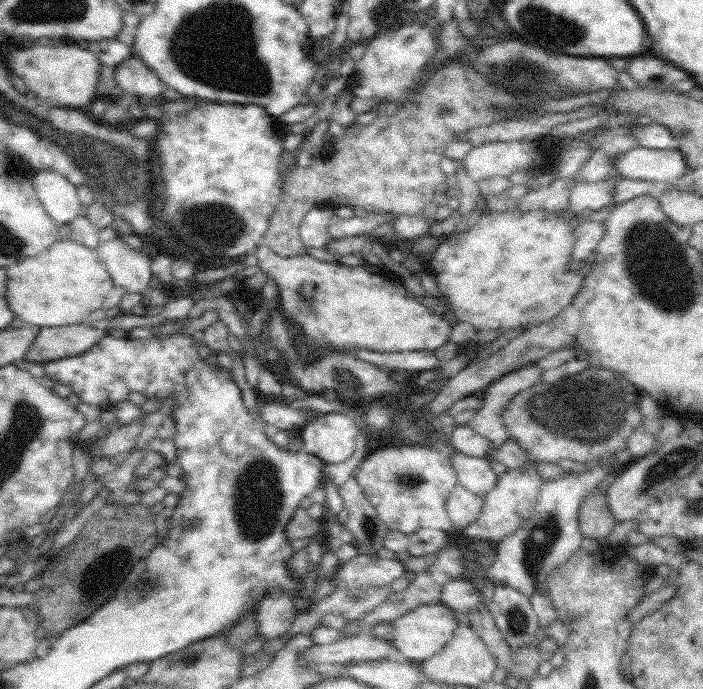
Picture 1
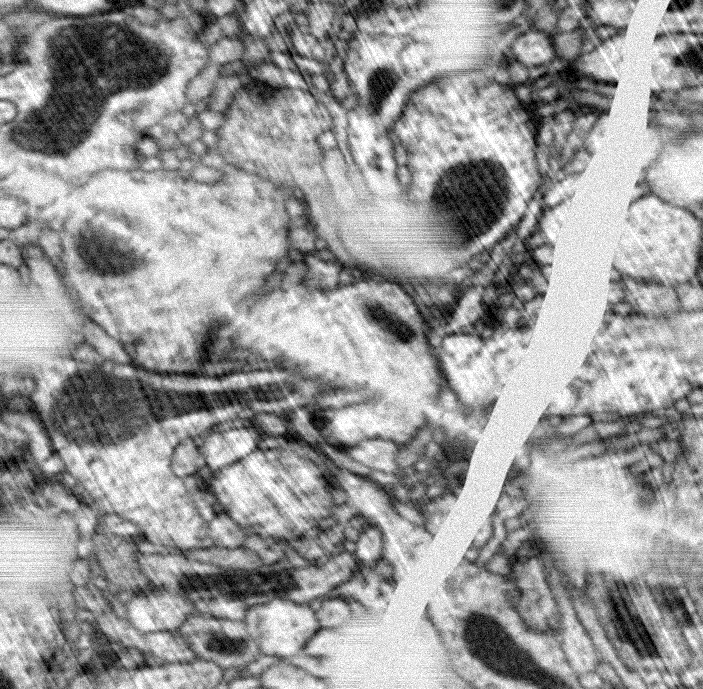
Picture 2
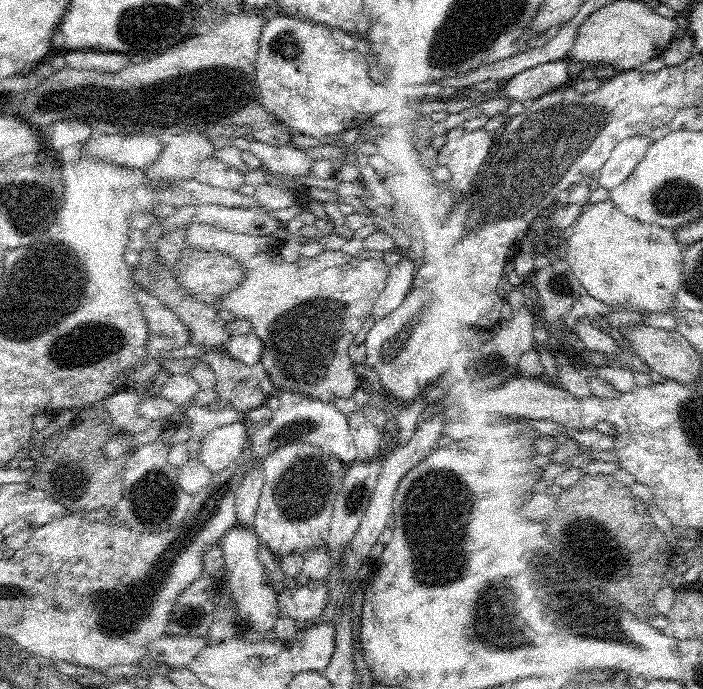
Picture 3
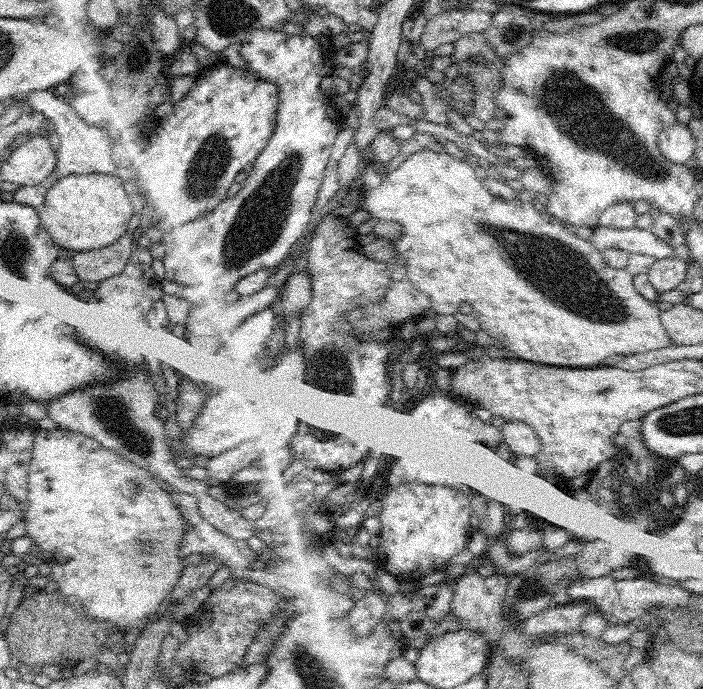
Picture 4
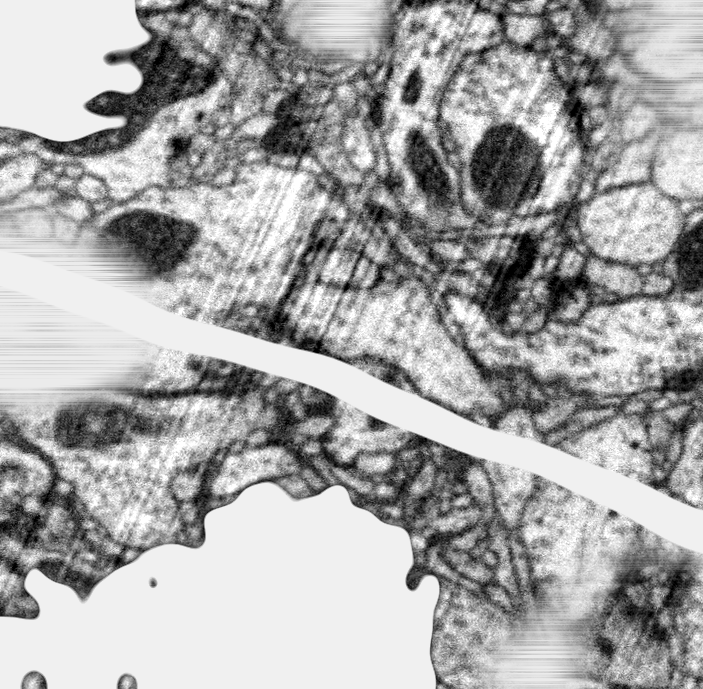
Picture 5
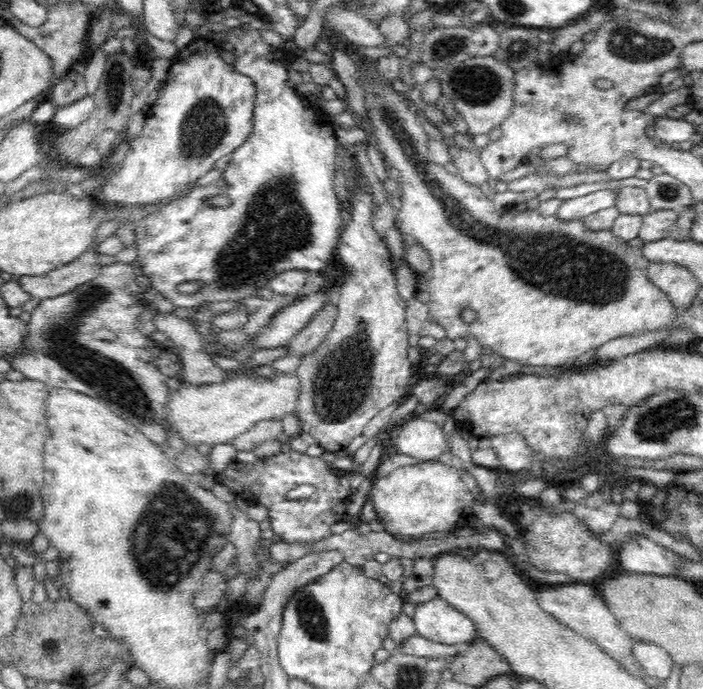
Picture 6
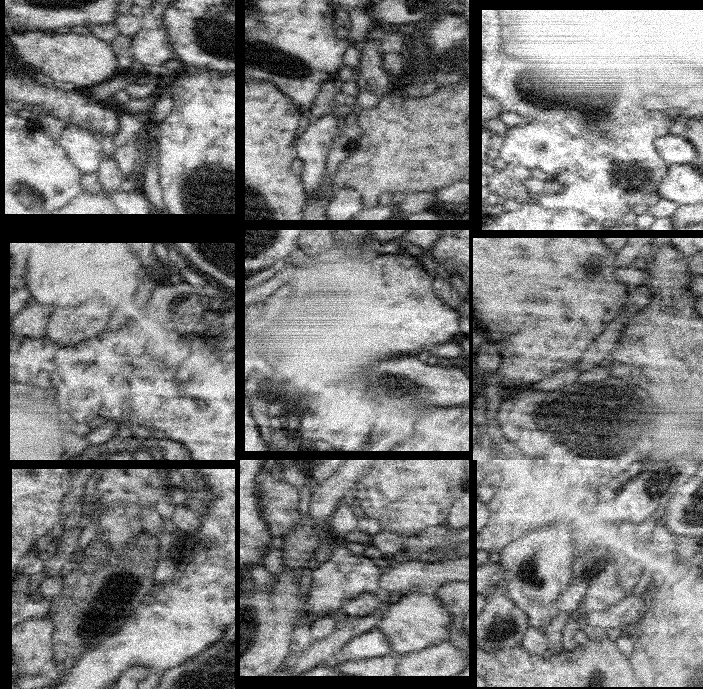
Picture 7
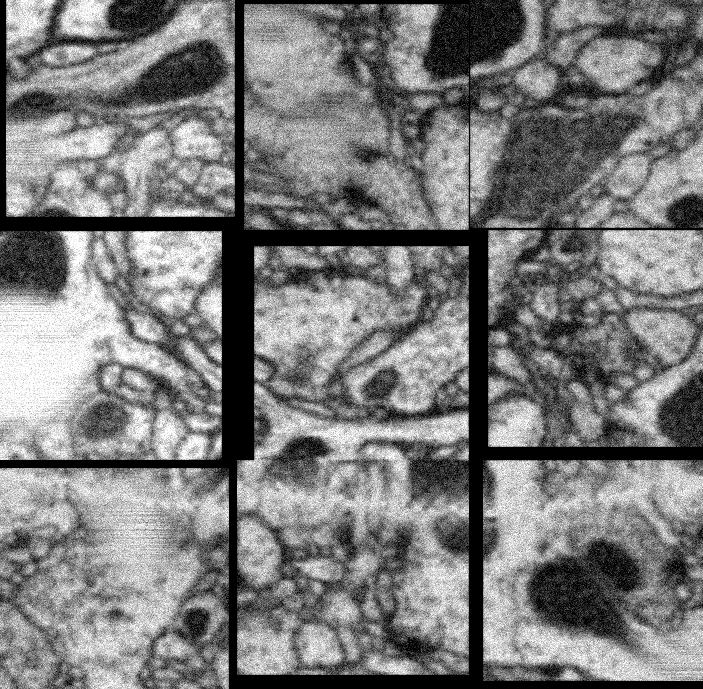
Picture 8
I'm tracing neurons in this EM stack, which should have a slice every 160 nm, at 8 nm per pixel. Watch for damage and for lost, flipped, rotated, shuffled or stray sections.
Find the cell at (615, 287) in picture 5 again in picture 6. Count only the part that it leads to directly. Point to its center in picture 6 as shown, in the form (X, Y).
(39, 287)

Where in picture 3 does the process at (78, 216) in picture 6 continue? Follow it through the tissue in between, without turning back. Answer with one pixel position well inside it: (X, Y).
(611, 259)

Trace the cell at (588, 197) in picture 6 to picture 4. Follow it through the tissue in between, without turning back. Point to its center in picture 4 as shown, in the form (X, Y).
(635, 241)

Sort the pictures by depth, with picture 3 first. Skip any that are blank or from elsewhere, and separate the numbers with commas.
3, 8, 1, 7, 2, 5, 4, 6

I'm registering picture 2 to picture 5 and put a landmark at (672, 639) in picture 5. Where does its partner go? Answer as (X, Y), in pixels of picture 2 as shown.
(702, 629)

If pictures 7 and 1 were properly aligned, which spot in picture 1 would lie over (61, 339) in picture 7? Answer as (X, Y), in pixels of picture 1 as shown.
(59, 346)

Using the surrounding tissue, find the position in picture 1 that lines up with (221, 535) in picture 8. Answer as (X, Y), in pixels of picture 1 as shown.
(483, 520)

